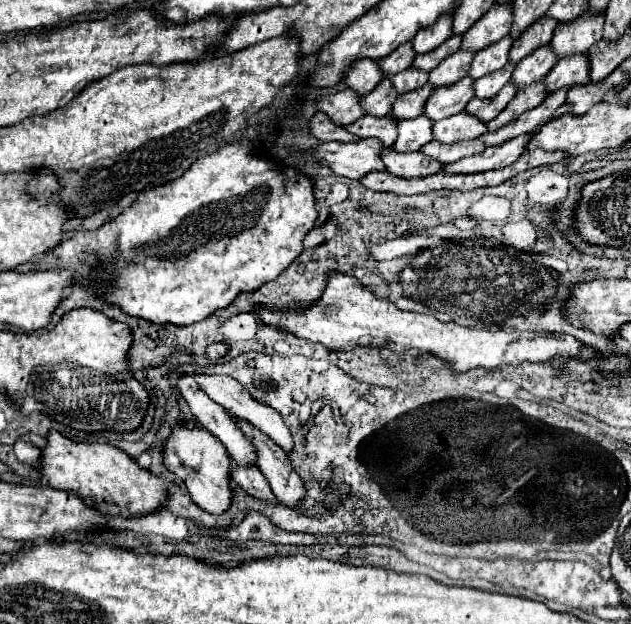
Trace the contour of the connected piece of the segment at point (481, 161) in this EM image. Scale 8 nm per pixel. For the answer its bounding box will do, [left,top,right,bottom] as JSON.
[443,133,533,173]

